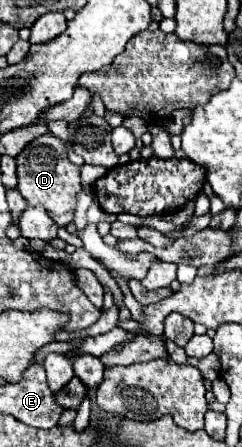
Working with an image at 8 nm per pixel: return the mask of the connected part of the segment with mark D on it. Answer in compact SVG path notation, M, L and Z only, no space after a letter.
M50 132L36 138L18 158L18 192L30 206L42 206L46 214L58 224L68 226L74 218L76 192L80 190L80 168L66 156L66 144Z

